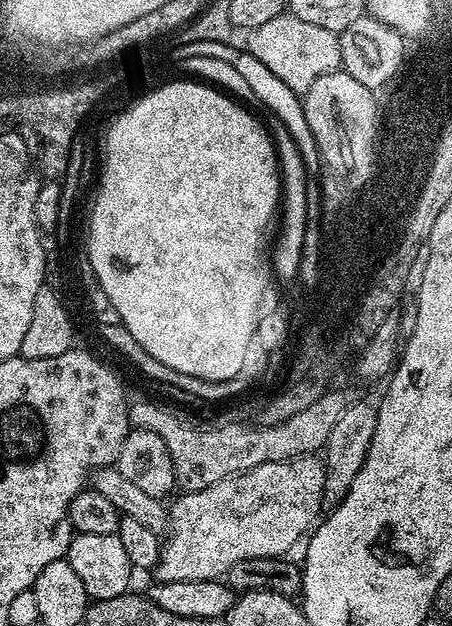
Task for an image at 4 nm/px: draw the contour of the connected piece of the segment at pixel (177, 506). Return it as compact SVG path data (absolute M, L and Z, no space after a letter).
M305 456L292 458L289 462L258 464L258 468L250 468L218 484L210 484L210 488L181 493L181 498L170 506L170 533L163 539L160 548L160 561L154 569L155 581L220 580L238 561L247 558L280 558L287 555L287 550L301 545L302 539L321 517L320 506L325 505L324 471L323 461L319 457Z

